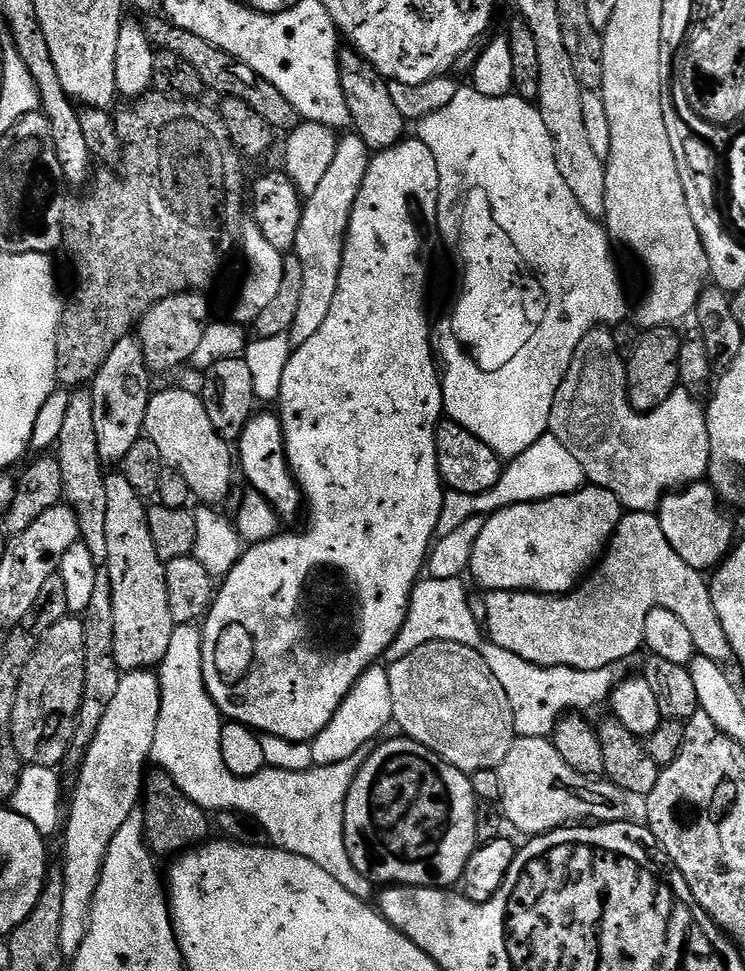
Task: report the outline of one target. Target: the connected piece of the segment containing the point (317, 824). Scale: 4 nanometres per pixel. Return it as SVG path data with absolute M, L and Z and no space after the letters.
M177 624L174 634L170 634L170 650L166 650L166 658L158 666L160 677L160 717L158 730L154 730L154 746L151 759L156 760L161 769L167 772L176 785L189 796L199 808L205 810L227 810L230 812L245 812L254 817L262 826L265 837L275 847L292 852L307 860L312 860L314 866L322 866L330 878L342 882L350 894L359 900L371 901L374 885L350 862L350 854L346 850L344 837L344 823L346 822L346 798L358 770L362 770L368 756L355 752L337 764L325 768L313 766L301 772L287 772L265 766L261 772L253 776L235 776L226 770L226 762L222 762L222 730L224 724L215 702L210 698L208 687L204 685L204 671L202 670L202 642L204 633L196 624Z

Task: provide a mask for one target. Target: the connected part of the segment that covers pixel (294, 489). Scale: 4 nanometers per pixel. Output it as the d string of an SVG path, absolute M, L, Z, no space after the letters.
M257 411L250 418L246 430L242 430L238 441L238 468L244 471L248 488L258 490L266 502L272 504L273 510L280 515L281 521L288 522L302 512L302 493L292 477L292 467L288 465L288 455L284 449L284 427L275 411Z

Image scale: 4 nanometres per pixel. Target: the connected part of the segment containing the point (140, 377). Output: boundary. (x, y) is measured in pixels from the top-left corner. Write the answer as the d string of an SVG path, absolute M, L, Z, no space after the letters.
M129 334L116 343L106 362L90 385L94 398L94 431L98 433L98 454L105 465L116 466L130 454L130 446L144 436L146 406L150 402L154 385L153 373L148 367L139 339Z

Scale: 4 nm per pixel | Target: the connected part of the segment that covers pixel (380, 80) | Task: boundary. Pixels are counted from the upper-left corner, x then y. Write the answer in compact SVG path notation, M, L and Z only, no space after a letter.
M344 46L339 49L339 53L340 85L344 91L346 106L350 110L355 135L360 136L362 142L366 142L366 146L373 153L381 152L400 143L406 136L404 132L406 121L394 106L388 89L389 81L385 80L383 74L355 48Z

